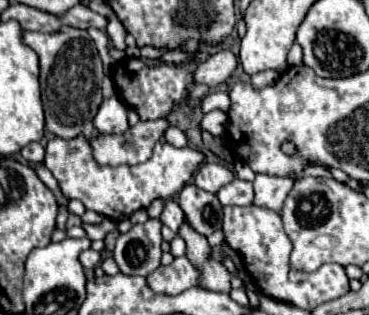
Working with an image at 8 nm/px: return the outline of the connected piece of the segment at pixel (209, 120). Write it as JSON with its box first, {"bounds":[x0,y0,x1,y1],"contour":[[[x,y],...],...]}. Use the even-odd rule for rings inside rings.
{"bounds":[200,111,228,137],"contour":[[[210,111],[210,113],[204,115],[200,127],[218,137],[218,135],[222,135],[222,131],[226,129],[226,123],[228,123],[228,117],[226,117],[222,111]]]}

